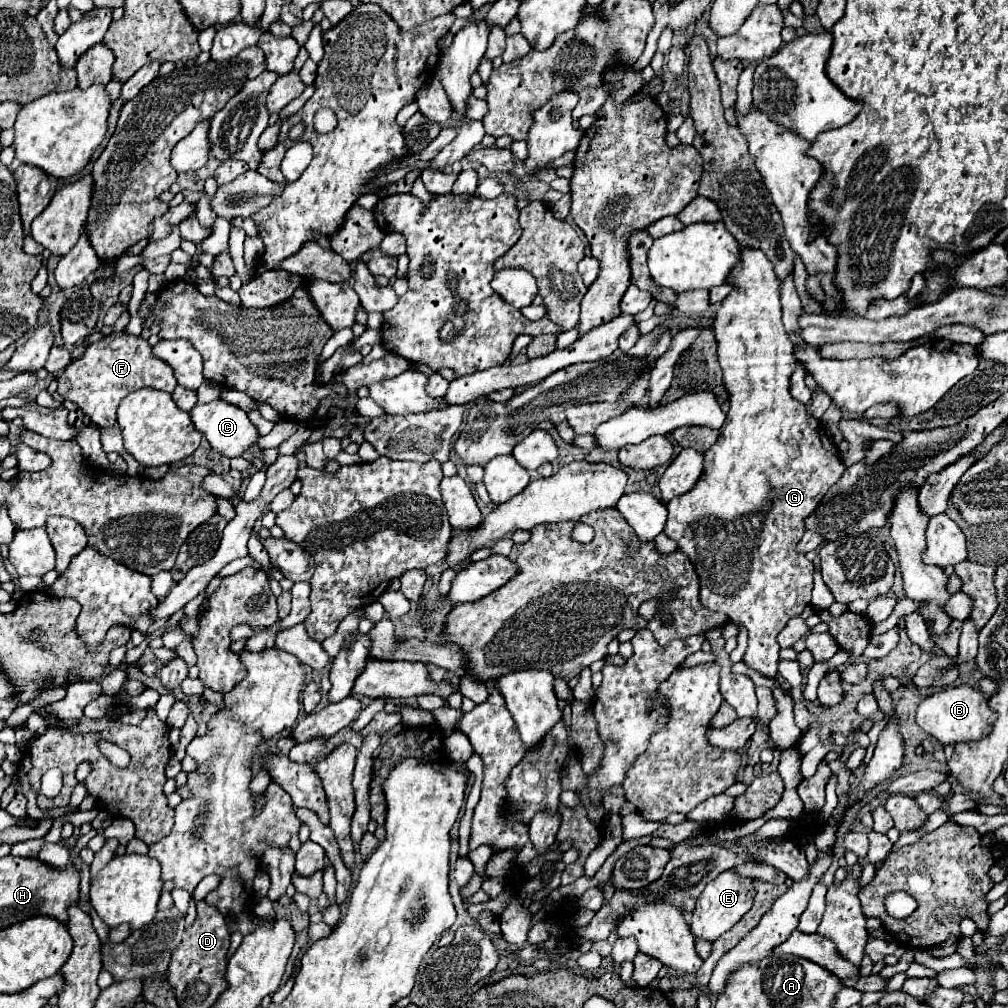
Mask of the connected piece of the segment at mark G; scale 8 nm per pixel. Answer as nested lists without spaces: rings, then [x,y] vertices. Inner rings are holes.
[[[742,249],[742,265],[738,265],[738,269],[734,269],[734,273],[730,273],[730,281],[728,281],[734,289],[732,293],[722,301],[716,321],[714,321],[714,335],[716,335],[716,343],[718,343],[718,359],[720,359],[720,367],[724,371],[724,385],[728,389],[728,401],[730,401],[730,411],[726,415],[724,425],[720,427],[720,437],[718,441],[704,453],[704,471],[702,477],[698,479],[698,485],[694,485],[694,489],[690,489],[690,493],[682,495],[682,497],[674,497],[672,501],[666,503],[668,507],[668,521],[666,521],[666,529],[664,533],[674,539],[678,543],[678,549],[682,553],[686,553],[690,557],[692,563],[696,563],[696,531],[698,531],[698,575],[700,575],[700,601],[706,609],[712,611],[724,611],[730,621],[740,623],[742,627],[748,629],[748,649],[742,657],[742,661],[758,671],[764,677],[770,679],[778,679],[778,643],[776,643],[776,635],[784,629],[784,625],[796,617],[802,615],[802,611],[810,605],[810,593],[812,593],[812,561],[808,561],[802,553],[796,551],[798,541],[802,539],[806,525],[804,519],[816,509],[816,505],[822,501],[822,497],[826,495],[826,491],[842,477],[844,473],[844,463],[838,457],[838,449],[832,443],[832,439],[826,435],[822,423],[818,423],[812,415],[808,415],[806,407],[798,401],[792,399],[790,395],[790,375],[796,369],[796,359],[794,359],[794,345],[790,345],[788,337],[786,337],[786,329],[782,325],[782,309],[780,309],[780,281],[774,273],[774,265],[770,265],[770,259],[758,251],[758,249]]]

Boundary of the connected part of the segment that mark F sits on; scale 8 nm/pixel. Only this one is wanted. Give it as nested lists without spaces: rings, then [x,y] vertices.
[[[112,331],[98,343],[92,343],[82,359],[66,367],[66,371],[58,379],[58,393],[62,399],[76,403],[82,413],[92,419],[94,425],[112,427],[116,425],[116,409],[128,393],[144,387],[172,393],[176,385],[178,383],[170,365],[152,357],[152,349],[146,339],[142,339],[140,335],[128,335],[126,331]]]

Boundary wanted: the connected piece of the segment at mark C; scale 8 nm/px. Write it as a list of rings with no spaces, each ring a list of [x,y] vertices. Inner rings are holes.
[[[216,399],[210,403],[196,403],[194,409],[190,411],[190,419],[194,423],[194,427],[208,439],[208,443],[220,451],[226,457],[240,457],[242,451],[250,449],[254,463],[262,465],[262,457],[260,457],[260,449],[256,447],[258,441],[258,431],[256,427],[250,423],[246,411],[242,411],[240,407],[224,401],[224,399]]]

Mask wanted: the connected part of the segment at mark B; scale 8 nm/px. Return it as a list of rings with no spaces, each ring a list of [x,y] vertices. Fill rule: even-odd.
[[[970,685],[946,687],[944,691],[932,693],[926,699],[922,699],[916,709],[916,723],[930,737],[938,739],[942,745],[960,743],[960,741],[978,741],[986,737],[992,731],[996,717],[998,715],[988,705],[988,697]]]

